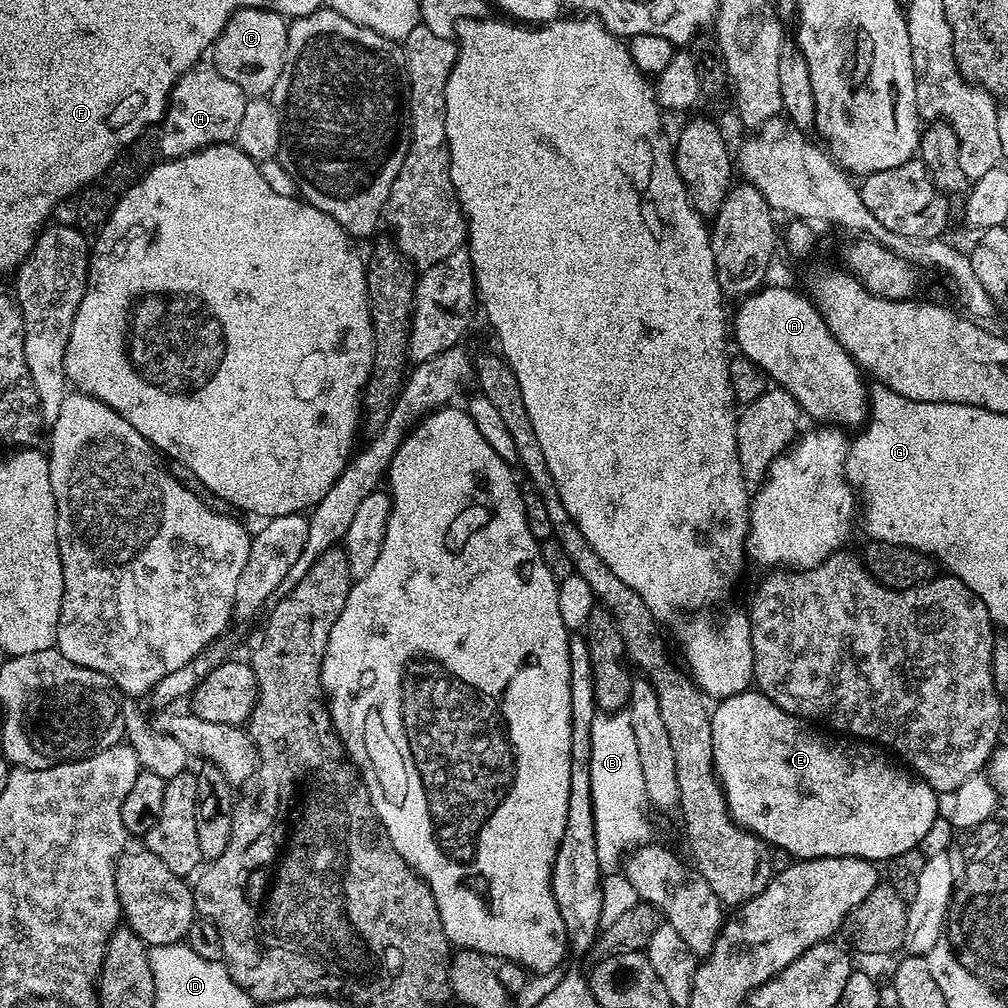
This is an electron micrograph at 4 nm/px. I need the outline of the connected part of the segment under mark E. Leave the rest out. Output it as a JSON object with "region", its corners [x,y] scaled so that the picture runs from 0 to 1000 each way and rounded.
{"region":[[[752,685],[733,687],[721,690],[705,703],[706,708],[706,761],[710,763],[710,773],[714,776],[714,785],[722,798],[722,806],[727,813],[736,815],[736,820],[742,825],[754,830],[759,837],[786,851],[807,853],[818,849],[850,849],[856,853],[874,855],[885,853],[896,845],[904,843],[908,837],[913,837],[921,829],[921,824],[931,817],[930,786],[918,774],[907,772],[904,765],[898,764],[892,757],[884,758],[882,751],[868,737],[858,736],[852,732],[830,732],[811,724],[805,717],[792,710],[785,710],[780,704],[773,702],[764,692],[760,692]]]}

